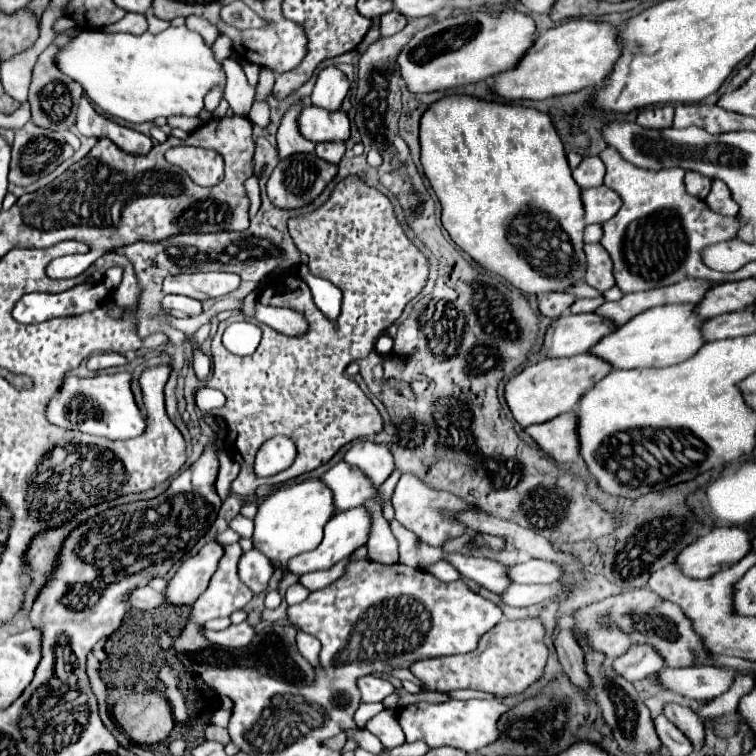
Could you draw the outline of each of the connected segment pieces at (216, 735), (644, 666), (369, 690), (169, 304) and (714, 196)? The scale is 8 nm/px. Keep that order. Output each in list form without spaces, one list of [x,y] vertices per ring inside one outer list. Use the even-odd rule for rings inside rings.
[[[210,725],[210,727],[206,729],[206,739],[208,739],[208,741],[218,741],[218,743],[222,743],[222,745],[228,745],[228,743],[230,743],[228,729],[216,727],[216,725]]]
[[[636,645],[626,655],[614,659],[612,663],[616,673],[630,683],[644,679],[650,673],[656,673],[662,665],[664,665],[662,657],[648,645]]]
[[[366,675],[358,681],[360,693],[362,693],[362,701],[366,703],[374,703],[374,701],[384,701],[388,695],[394,693],[394,687],[388,679],[382,677],[374,677],[374,675]]]
[[[166,295],[164,299],[164,307],[182,315],[198,315],[202,313],[202,303],[184,295]]]
[[[722,181],[712,183],[712,191],[706,197],[706,203],[708,203],[710,209],[714,209],[716,213],[726,215],[726,217],[736,217],[736,213],[738,213],[738,205],[732,199],[730,189]]]

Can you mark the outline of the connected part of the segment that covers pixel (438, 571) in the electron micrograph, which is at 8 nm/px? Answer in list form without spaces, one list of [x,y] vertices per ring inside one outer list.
[[[438,561],[436,565],[428,567],[426,571],[430,571],[434,577],[438,577],[440,581],[454,581],[454,579],[460,579],[460,573],[456,571],[456,567],[452,567],[448,561]]]

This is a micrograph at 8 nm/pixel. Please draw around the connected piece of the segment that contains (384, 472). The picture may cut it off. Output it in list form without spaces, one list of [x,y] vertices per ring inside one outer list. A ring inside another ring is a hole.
[[[358,441],[344,457],[346,463],[364,469],[374,485],[382,485],[394,471],[394,457],[386,445],[374,441]]]

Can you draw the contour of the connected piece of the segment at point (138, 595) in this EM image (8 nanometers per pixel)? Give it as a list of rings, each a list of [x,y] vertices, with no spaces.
[[[152,587],[136,589],[136,591],[132,593],[132,599],[130,599],[132,607],[136,607],[136,609],[144,609],[144,611],[154,609],[154,607],[160,607],[164,601],[166,601],[164,593],[158,593],[158,591],[154,591]]]

